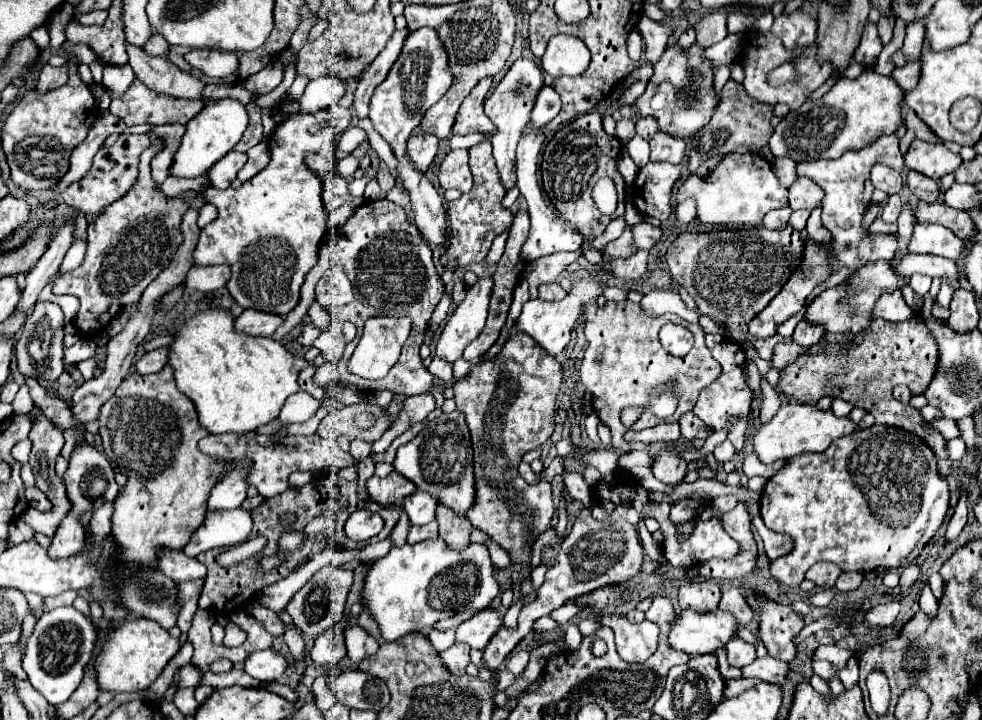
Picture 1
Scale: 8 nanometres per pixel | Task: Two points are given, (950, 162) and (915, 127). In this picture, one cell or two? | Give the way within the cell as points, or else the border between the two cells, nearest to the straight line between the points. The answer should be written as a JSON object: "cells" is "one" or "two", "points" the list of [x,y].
{"cells":"two","points":[[904,154],[908,152],[910,145],[912,145],[912,143],[915,140],[927,141],[928,143],[935,143],[940,141]]}

